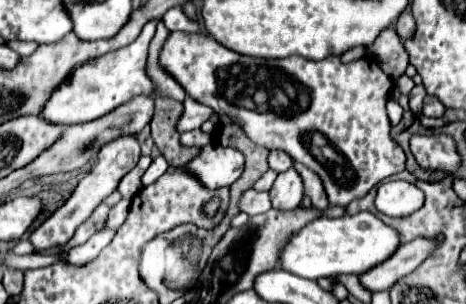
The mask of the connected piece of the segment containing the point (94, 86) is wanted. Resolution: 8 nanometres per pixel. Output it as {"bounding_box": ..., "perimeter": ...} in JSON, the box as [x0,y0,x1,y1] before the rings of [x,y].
{"bounding_box":[40,20,158,124],"perimeter":[[[150,20],[144,26],[142,34],[132,44],[78,66],[72,72],[72,76],[68,78],[68,82],[62,84],[50,96],[50,100],[46,102],[40,116],[54,124],[80,124],[80,122],[90,122],[90,120],[96,120],[96,118],[108,114],[110,110],[114,110],[122,102],[130,102],[130,98],[134,98],[138,94],[154,96],[156,86],[150,80],[150,76],[146,74],[146,60],[148,60],[148,46],[156,32],[156,24],[158,24],[158,20]]]}

